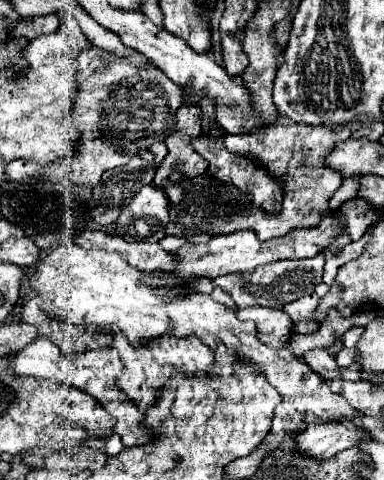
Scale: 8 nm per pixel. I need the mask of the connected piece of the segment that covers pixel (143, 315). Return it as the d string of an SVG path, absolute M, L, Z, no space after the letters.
M59 245L57 249L49 251L49 255L39 263L37 271L33 273L31 277L31 287L37 291L37 293L43 293L49 297L49 301L45 303L45 311L53 317L59 317L67 323L73 323L73 325L83 325L83 327L97 327L97 331L101 333L117 333L121 331L129 343L133 347L143 347L147 345L149 341L165 335L167 331L173 333L175 337L199 337L207 347L211 347L211 351L217 351L217 345L223 343L227 347L227 351L233 351L237 353L243 361L249 361L253 363L257 369L261 369L261 373L265 375L265 379L269 381L269 385L273 385L279 395L283 397L283 403L277 407L277 415L273 417L273 425L271 425L271 431L267 435L267 439L259 445L269 445L271 443L271 449L267 449L269 453L273 451L273 447L281 445L281 441L288 435L292 435L296 432L299 425L305 423L305 413L311 411L319 421L343 421L343 419L357 419L357 417L363 417L357 409L353 409L347 399L339 393L333 393L329 383L325 379L321 379L305 361L301 361L299 357L295 357L287 347L281 347L281 349L273 349L269 345L265 345L261 339L259 339L259 333L257 333L257 327L251 323L251 321L239 321L235 317L235 309L229 309L221 303L215 303L211 299L211 295L203 295L203 293L179 293L175 295L169 303L163 301L163 297L157 293L159 289L161 291L167 291L167 289L189 289L187 283L175 283L175 285L147 285L143 283L143 279L147 277L159 277L159 275L169 275L165 271L139 271L135 267L131 267L117 251L101 251L101 249L83 249L79 245Z

